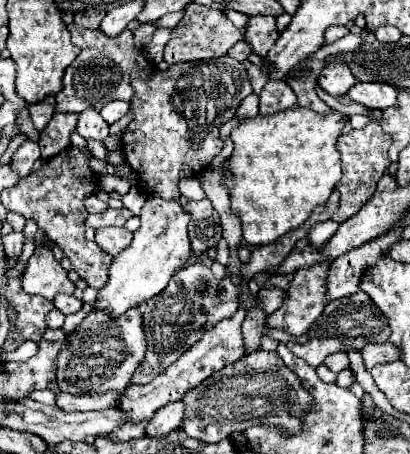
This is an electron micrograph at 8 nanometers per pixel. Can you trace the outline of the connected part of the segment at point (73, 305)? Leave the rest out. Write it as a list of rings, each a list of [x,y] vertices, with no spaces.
[[[60,294],[54,298],[54,306],[62,312],[62,314],[76,314],[80,308],[82,308],[82,302],[76,298],[76,296],[66,296],[66,294]]]

